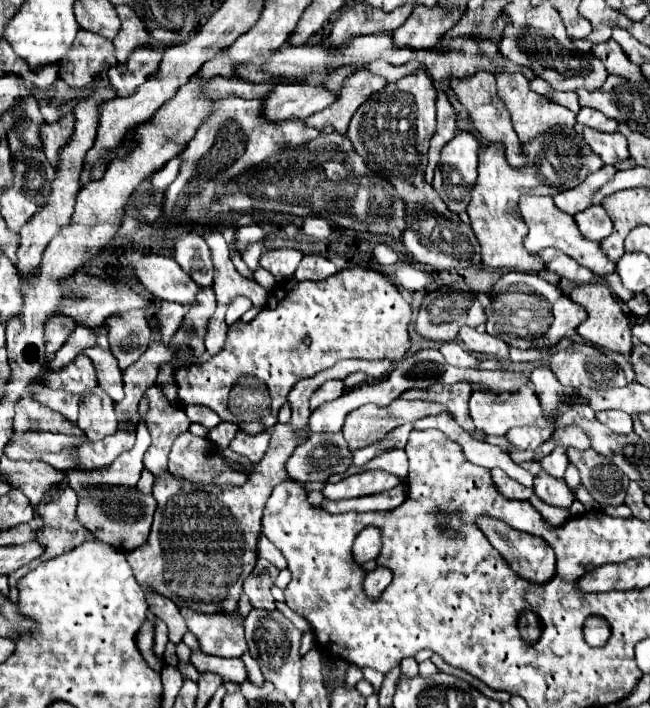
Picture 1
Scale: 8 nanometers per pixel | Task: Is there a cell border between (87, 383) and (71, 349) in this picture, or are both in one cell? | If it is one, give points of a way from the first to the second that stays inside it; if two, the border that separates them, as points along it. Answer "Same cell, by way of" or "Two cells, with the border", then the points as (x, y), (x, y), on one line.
Two cells, with the border (48, 366), (49, 369), (53, 370), (63, 368), (72, 362), (76, 356), (83, 353)

